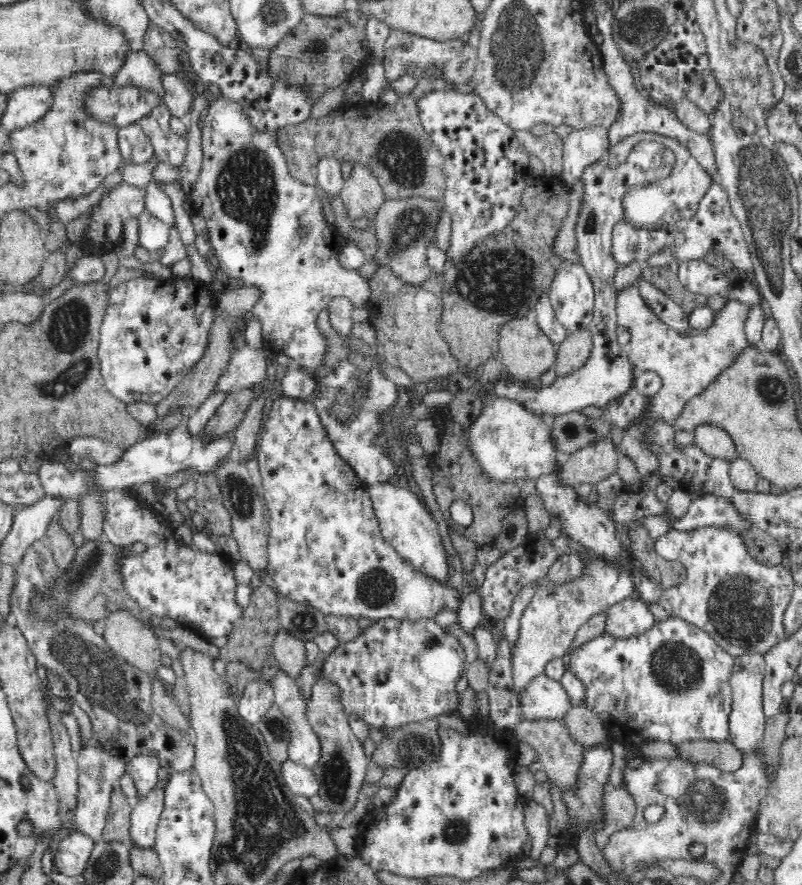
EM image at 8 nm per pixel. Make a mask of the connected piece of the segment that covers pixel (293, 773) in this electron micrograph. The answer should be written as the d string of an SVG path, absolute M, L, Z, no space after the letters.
M288 759L279 765L290 794L307 798L319 794L319 783L313 769Z

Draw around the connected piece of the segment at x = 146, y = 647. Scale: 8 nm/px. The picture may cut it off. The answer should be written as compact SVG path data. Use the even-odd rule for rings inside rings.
M125 610L112 612L104 619L104 623L105 630L102 632L104 641L115 655L148 676L153 677L157 674L160 664L162 664L162 654L152 630L146 629L142 621L130 616Z

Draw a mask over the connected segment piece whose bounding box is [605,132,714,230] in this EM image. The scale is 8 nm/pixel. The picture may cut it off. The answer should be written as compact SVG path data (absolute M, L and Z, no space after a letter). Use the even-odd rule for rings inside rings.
M638 132L638 134L632 136L632 139L624 138L621 142L614 144L605 157L609 166L614 168L625 164L625 161L629 159L629 155L632 154L634 142L662 143L664 147L673 152L675 164L672 166L671 173L664 180L630 186L626 194L622 196L623 218L634 227L652 230L652 228L663 228L663 226L674 222L674 220L686 220L694 216L702 196L706 194L706 190L710 188L710 184L712 184L714 179L690 155L687 146L684 146L677 140L650 132Z

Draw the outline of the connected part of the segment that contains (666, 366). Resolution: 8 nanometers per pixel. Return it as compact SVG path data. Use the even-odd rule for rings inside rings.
M638 286L626 288L626 290L620 290L617 292L617 308L616 308L617 314L618 314L618 325L624 326L626 330L628 331L628 334L630 334L630 342L627 346L628 349L628 355L630 358L630 362L635 366L635 368L638 371L645 371L650 370L650 372L656 372L658 376L660 376L660 380L662 381L662 386L660 386L660 390L651 397L652 406L650 406L650 410L648 410L648 418L646 418L646 424L634 424L628 432L624 432L624 436L622 436L622 442L620 444L620 450L622 451L621 454L628 455L628 457L632 457L632 460L634 460L634 464L638 467L639 473L642 476L642 479L646 476L650 476L656 472L659 468L659 462L658 459L642 445L642 439L641 434L643 433L645 426L647 425L647 420L655 419L656 417L662 417L666 421L666 423L670 424L680 413L681 410L684 408L684 405L691 399L694 398L697 394L700 394L701 392L704 392L706 388L710 386L726 370L726 368L730 368L730 364L733 364L734 360L736 359L736 356L740 354L740 352L743 352L746 348L748 348L750 345L750 342L748 342L746 333L745 333L745 322L748 316L749 312L749 306L747 306L744 302L741 302L740 300L727 300L727 306L725 308L722 308L722 310L717 312L716 320L714 320L714 324L712 324L712 327L710 329L702 330L702 329L694 329L692 328L692 332L690 332L689 336L682 336L675 328L672 328L670 325L664 323L664 321L660 320L658 318L657 314L653 312L653 309L646 303L646 300L643 299L641 296L640 289L638 289Z

